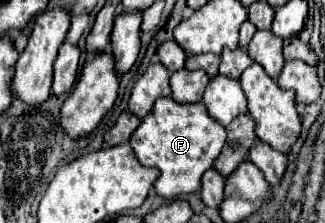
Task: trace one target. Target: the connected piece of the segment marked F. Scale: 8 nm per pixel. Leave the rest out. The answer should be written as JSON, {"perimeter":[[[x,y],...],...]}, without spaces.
{"perimeter":[[[158,98],[146,118],[130,136],[134,156],[144,166],[156,166],[160,170],[154,190],[162,198],[176,198],[182,194],[198,192],[200,176],[212,168],[226,142],[226,130],[206,114],[206,106],[178,104],[172,98]]]}

